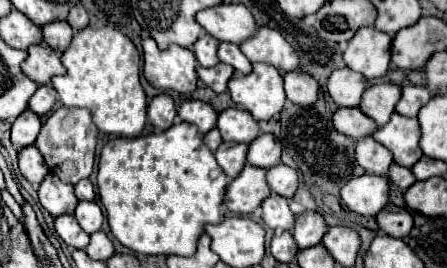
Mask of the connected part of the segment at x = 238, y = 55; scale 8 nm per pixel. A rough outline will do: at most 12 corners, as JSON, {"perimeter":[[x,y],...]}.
{"perimeter":[[221,42],[217,56],[237,72],[251,72],[251,62],[237,44]]}

